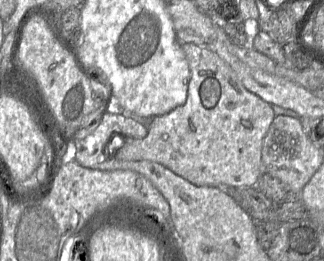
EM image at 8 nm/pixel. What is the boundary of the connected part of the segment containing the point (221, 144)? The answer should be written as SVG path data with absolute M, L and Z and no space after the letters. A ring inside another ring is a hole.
M181 43L182 49L189 63L189 68L191 71L191 78L188 86L188 94L186 102L173 109L169 113L164 115L155 116L149 121L148 133L147 136L143 139L132 139L125 138L122 139L121 142L117 142L120 144L113 145L113 157L118 160L123 161L140 161L140 160L150 160L164 165L165 167L172 170L177 175L183 177L194 185L197 186L216 186L218 188L224 189L235 189L235 188L247 188L247 187L255 187L258 184L260 176L263 171L263 163L262 163L262 144L265 135L267 134L269 127L276 116L272 105L268 102L262 100L256 94L250 92L245 88L242 82L239 80L236 73L232 70L232 68L222 60L216 53L200 47L193 43Z

